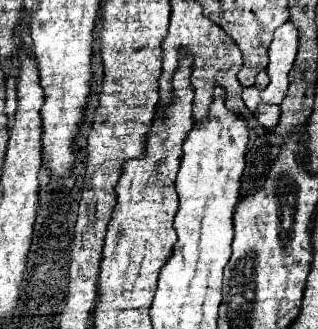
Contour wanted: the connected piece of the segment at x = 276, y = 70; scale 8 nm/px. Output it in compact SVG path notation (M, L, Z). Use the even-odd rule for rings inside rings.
M291 22L279 26L269 46L269 64L267 64L267 72L271 78L269 86L263 90L249 86L249 88L243 88L243 94L241 94L251 114L255 114L261 104L281 104L283 102L287 94L287 86L289 86L287 76L297 56L297 48L299 48L297 26L293 26Z

